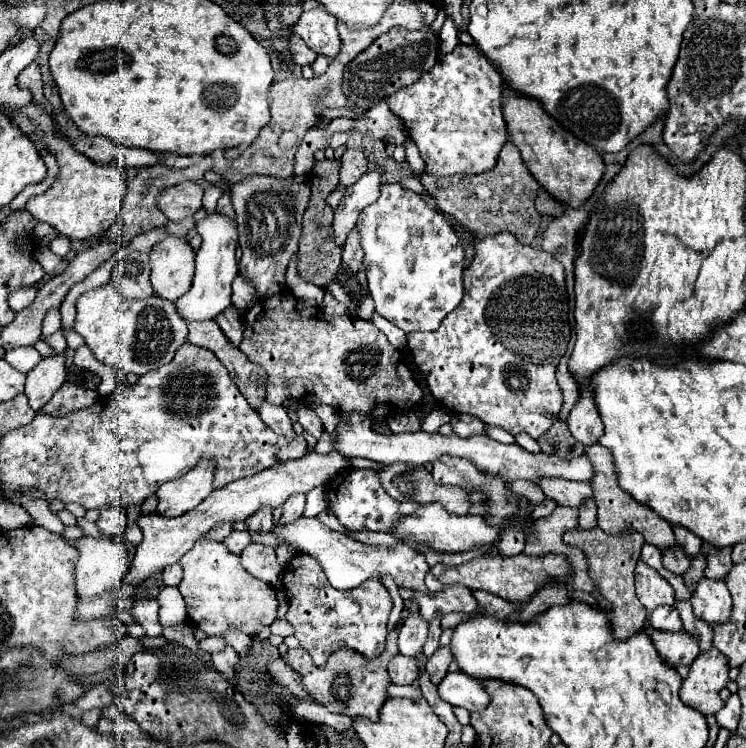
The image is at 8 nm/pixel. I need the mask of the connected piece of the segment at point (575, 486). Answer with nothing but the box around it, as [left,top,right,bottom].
[539,479,593,507]

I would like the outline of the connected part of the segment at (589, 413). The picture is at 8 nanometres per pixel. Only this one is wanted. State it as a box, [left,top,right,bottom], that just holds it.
[567,395,603,447]

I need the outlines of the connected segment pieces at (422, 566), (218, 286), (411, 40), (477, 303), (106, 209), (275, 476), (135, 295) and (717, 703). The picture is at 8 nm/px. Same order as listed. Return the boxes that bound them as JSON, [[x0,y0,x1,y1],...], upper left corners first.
[[273,517,431,595],[175,213,237,321],[343,27,437,109],[407,233,571,439],[9,103,127,241],[127,453,347,583],[111,253,153,299],[679,647,729,715]]

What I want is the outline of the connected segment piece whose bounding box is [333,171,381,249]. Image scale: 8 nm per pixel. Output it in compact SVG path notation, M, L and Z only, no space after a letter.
M371 171L361 175L357 183L345 189L345 197L335 209L335 219L333 219L335 243L339 249L343 249L347 233L355 227L359 211L379 197L379 187L381 187L381 173Z

